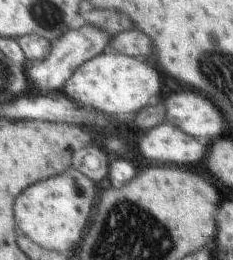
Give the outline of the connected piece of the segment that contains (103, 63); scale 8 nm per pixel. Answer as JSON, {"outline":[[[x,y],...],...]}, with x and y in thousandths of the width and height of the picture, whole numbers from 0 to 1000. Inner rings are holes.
{"outline":[[[459,192],[361,238],[300,292],[270,350],[361,412],[455,431],[489,465],[562,473],[562,442],[622,415],[691,354],[691,285],[631,231]]]}

